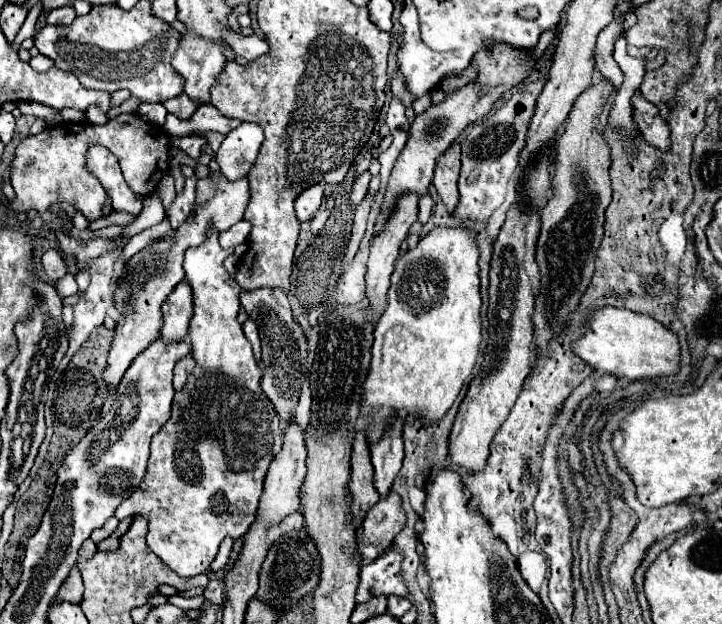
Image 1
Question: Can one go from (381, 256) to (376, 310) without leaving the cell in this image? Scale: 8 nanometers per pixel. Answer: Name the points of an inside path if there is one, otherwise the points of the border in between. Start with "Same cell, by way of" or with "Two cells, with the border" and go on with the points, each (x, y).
Same cell, by way of (378, 295)

